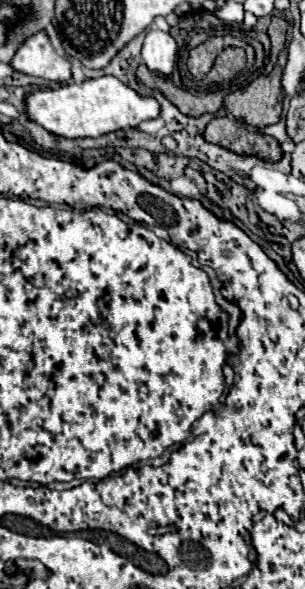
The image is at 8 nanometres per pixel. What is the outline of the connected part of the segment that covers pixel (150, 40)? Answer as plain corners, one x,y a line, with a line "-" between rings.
150,29
146,33
144,45
142,45
142,61
146,67
160,75
170,75
176,65
178,45
174,37
160,29

